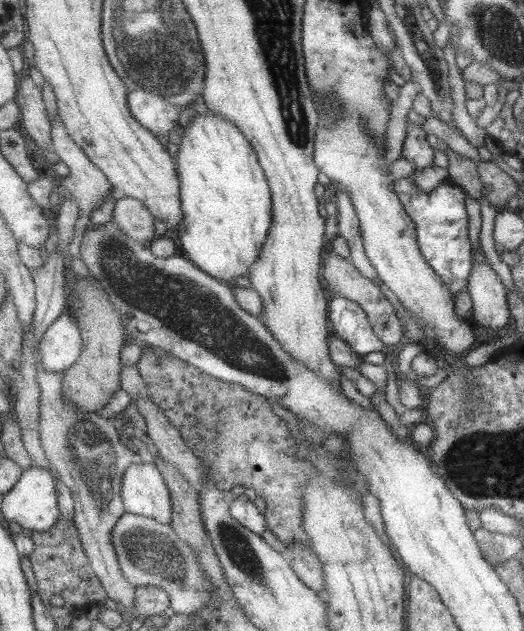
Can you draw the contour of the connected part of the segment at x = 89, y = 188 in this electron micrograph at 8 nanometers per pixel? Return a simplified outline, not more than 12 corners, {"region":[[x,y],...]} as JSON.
{"region":[[51,116],[54,150],[70,168],[63,188],[78,200],[80,220],[67,256],[81,258],[90,214],[110,196],[104,174]]}

